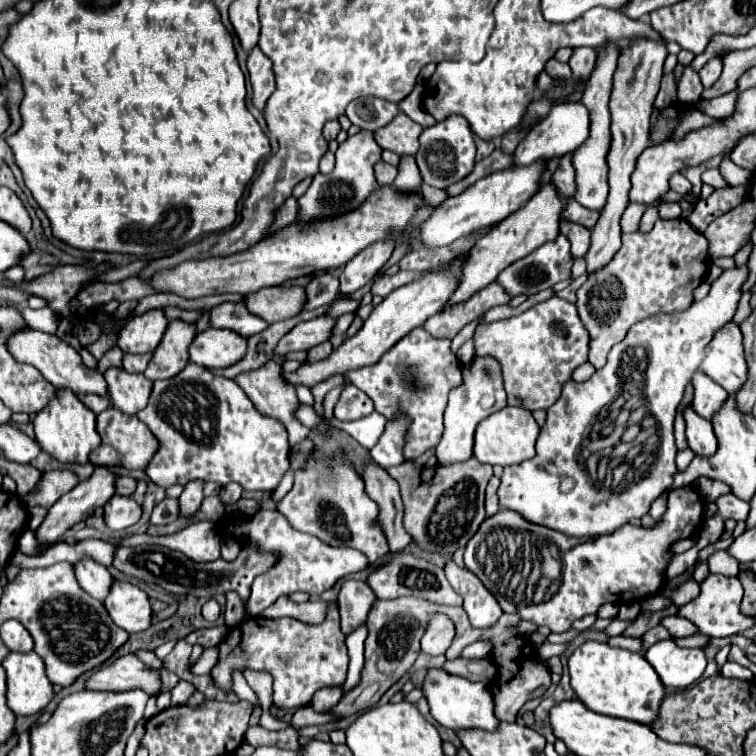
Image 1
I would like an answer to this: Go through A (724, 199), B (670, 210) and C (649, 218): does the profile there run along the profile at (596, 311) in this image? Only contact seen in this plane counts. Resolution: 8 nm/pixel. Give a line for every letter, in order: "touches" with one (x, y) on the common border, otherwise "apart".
A: touches (692, 227)
B: touches (670, 219)
C: touches (650, 230)

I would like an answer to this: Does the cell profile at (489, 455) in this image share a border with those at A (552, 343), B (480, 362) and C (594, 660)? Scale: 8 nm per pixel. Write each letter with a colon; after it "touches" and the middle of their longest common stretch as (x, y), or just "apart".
A: touches (520, 406)
B: touches (478, 424)
C: apart

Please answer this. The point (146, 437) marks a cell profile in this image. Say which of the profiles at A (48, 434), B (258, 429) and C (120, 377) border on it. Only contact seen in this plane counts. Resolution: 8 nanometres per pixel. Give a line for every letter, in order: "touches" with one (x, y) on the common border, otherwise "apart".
A: touches (100, 438)
B: touches (153, 434)
C: touches (122, 411)

